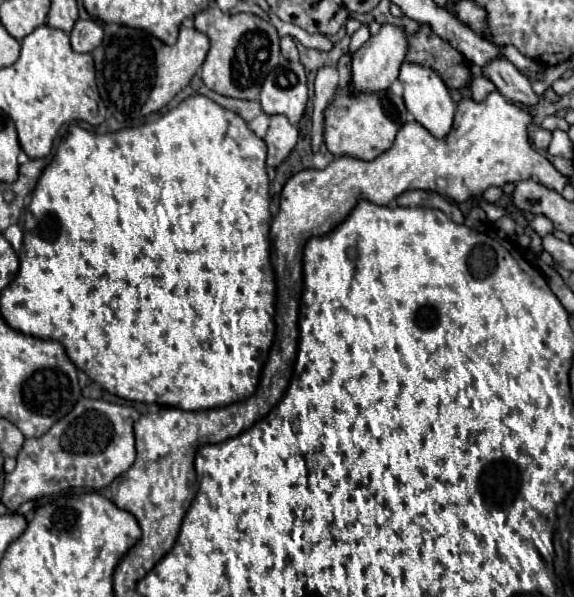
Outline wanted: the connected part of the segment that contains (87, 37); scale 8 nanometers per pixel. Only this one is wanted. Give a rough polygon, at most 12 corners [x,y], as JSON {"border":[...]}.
{"border":[[77,20],[71,30],[75,52],[93,52],[103,42],[95,20]]}

